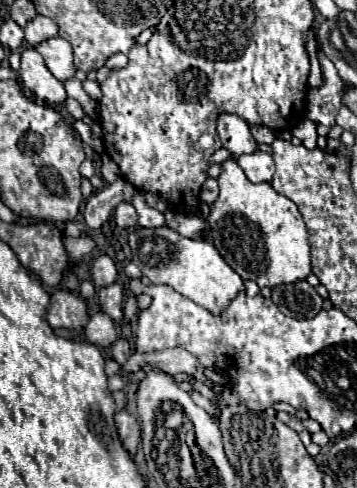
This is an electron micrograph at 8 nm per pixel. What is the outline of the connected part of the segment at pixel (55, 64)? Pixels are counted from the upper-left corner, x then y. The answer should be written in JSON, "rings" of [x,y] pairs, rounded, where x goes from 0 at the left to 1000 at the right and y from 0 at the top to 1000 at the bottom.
{"rings":[[[143,76],[132,84],[115,84],[104,96],[98,96],[132,141],[165,162],[165,166],[188,166],[193,158],[210,154],[210,133],[204,133],[204,100],[199,92],[171,80],[171,76]]]}

